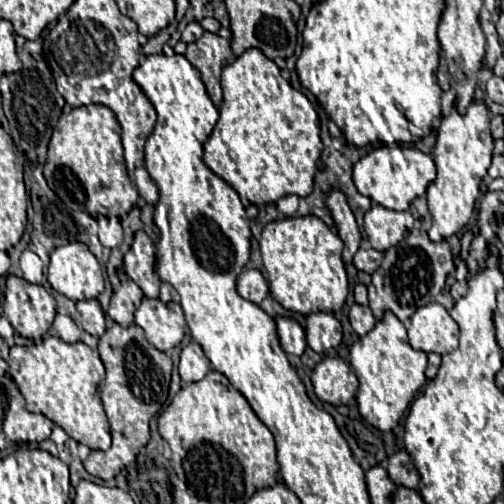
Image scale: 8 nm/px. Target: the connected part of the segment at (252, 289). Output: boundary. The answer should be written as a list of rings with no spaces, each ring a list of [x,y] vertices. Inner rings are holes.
[[[243,270],[237,278],[237,292],[245,300],[261,304],[261,300],[269,296],[269,286],[259,270]]]

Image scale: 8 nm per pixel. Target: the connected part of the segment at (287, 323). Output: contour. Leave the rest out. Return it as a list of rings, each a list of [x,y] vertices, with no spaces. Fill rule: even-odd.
[[[275,316],[275,324],[277,324],[277,336],[279,336],[279,342],[281,342],[281,348],[287,354],[301,356],[307,348],[305,330],[301,328],[301,324],[297,320],[285,318],[285,316]]]

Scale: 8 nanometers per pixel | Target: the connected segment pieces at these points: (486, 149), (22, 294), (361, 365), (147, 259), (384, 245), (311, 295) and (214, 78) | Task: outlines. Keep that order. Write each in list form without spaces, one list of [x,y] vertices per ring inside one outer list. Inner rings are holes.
[[[473,100],[467,106],[465,114],[459,114],[457,106],[453,104],[451,114],[441,120],[431,152],[437,166],[437,178],[427,188],[429,212],[433,218],[433,226],[429,230],[431,240],[453,236],[473,216],[475,202],[479,198],[479,184],[487,174],[487,168],[491,166],[493,156],[493,136],[489,132],[489,120],[489,108],[483,100]]]
[[[9,274],[3,312],[21,336],[37,340],[53,324],[57,308],[55,298],[43,286]]]
[[[385,312],[385,316],[377,320],[373,330],[369,330],[351,346],[349,364],[359,378],[359,412],[369,424],[383,432],[393,430],[399,424],[409,404],[427,382],[427,354],[411,348],[407,340],[407,330],[403,322],[397,320],[397,316],[393,316],[393,312]]]
[[[143,230],[135,232],[135,240],[125,254],[125,272],[147,298],[159,296],[161,278],[155,270],[155,242]]]
[[[373,204],[365,214],[367,238],[371,246],[379,252],[385,252],[387,248],[401,242],[411,228],[413,228],[411,212],[395,212],[379,204]]]
[[[291,216],[269,222],[261,232],[261,256],[267,270],[271,296],[287,310],[337,312],[345,304],[349,282],[345,264],[341,260],[343,242],[317,216]]]
[[[205,32],[199,40],[187,44],[185,58],[201,72],[201,80],[207,86],[207,94],[213,100],[213,104],[219,108],[223,102],[221,84],[219,84],[221,70],[223,70],[223,66],[227,66],[235,60],[229,40],[225,40],[213,32]]]

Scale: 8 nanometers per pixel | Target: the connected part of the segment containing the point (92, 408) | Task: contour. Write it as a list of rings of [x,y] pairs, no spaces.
[[[49,336],[41,343],[13,346],[7,364],[29,412],[47,416],[91,450],[109,450],[111,432],[99,393],[99,381],[105,379],[105,368],[97,349],[83,342],[67,344],[61,338]]]

